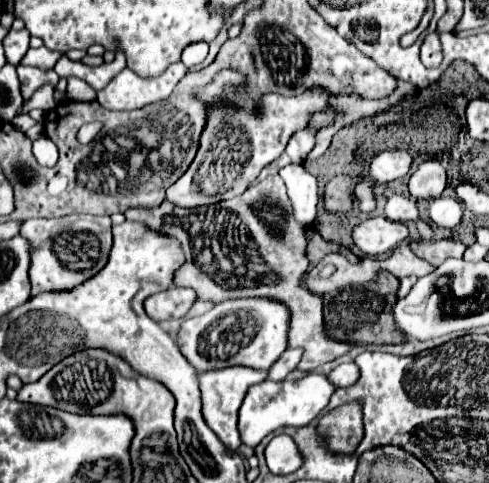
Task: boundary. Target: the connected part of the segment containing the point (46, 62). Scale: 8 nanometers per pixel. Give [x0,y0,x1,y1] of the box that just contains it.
[20,46,64,70]

